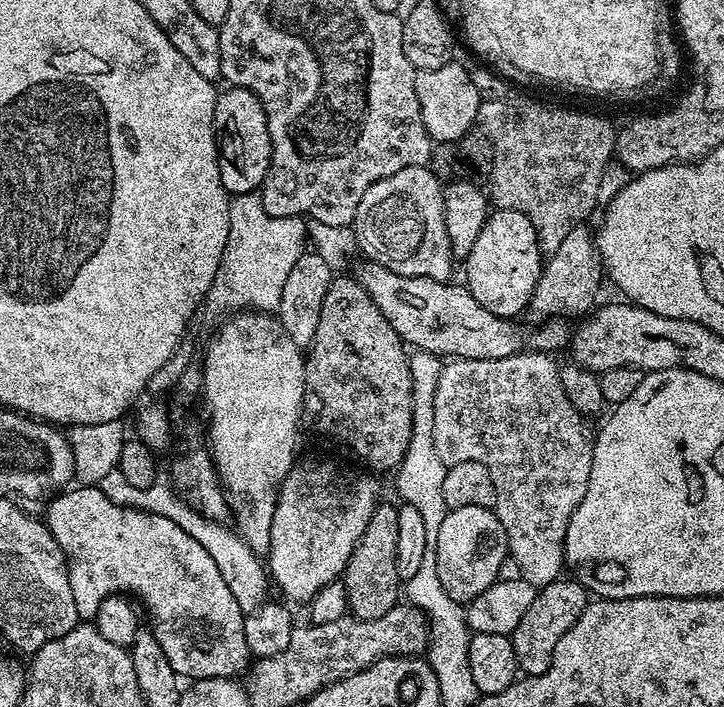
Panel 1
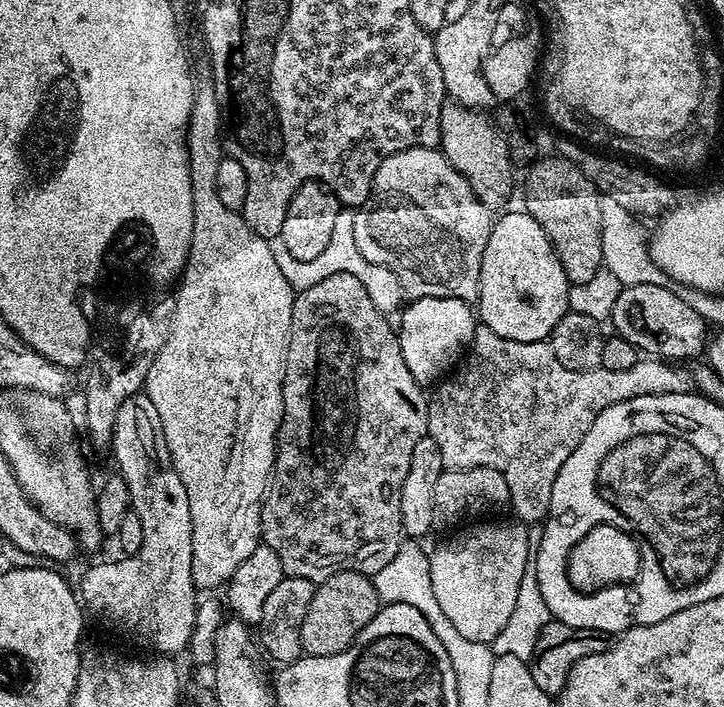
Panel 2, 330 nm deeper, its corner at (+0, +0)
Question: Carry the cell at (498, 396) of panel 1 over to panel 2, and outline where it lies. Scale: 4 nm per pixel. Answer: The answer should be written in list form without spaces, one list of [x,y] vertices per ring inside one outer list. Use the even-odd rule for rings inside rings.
[[[477,327],[462,363],[447,378],[435,385],[428,401],[428,435],[438,442],[445,469],[493,468],[506,478],[510,486],[510,512],[525,526],[539,525],[550,510],[550,490],[554,478],[562,470],[562,462],[574,454],[578,442],[586,438],[586,430],[594,426],[594,418],[602,410],[630,398],[654,394],[682,394],[693,391],[692,373],[687,367],[655,358],[642,358],[627,370],[595,368],[579,372],[566,370],[554,358],[551,343],[514,342],[494,334],[494,330]]]

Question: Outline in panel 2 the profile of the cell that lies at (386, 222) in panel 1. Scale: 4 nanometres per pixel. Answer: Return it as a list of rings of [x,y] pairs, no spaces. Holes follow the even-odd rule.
[[[439,147],[434,148],[407,148],[398,154],[390,154],[378,166],[374,174],[374,182],[366,202],[361,208],[355,209],[354,212],[354,242],[358,242],[358,250],[362,250],[362,258],[374,262],[378,266],[386,266],[390,274],[398,278],[402,286],[405,297],[408,298],[458,298],[459,300],[475,301],[480,294],[480,271],[482,270],[482,254],[486,250],[486,242],[490,242],[490,230],[494,223],[494,216],[490,209],[470,190],[466,178],[450,166],[450,162],[445,158]]]

